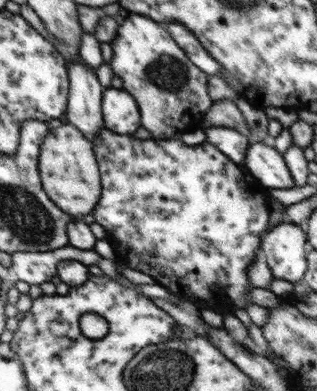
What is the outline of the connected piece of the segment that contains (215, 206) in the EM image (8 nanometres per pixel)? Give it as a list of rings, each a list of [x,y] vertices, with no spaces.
[[[101,128],[97,138],[93,140],[93,149],[96,160],[98,161],[99,172],[101,176],[101,197],[91,212],[98,222],[103,226],[106,232],[106,238],[113,245],[117,252],[117,261],[122,261],[130,265],[130,268],[145,272],[157,280],[157,284],[164,286],[170,293],[177,295],[178,298],[191,300],[203,304],[204,310],[208,310],[215,316],[228,318],[226,312],[232,312],[234,309],[244,309],[244,306],[252,303],[248,298],[248,291],[252,286],[248,282],[247,270],[254,262],[258,252],[260,252],[260,234],[262,234],[269,223],[269,200],[268,188],[264,187],[249,172],[244,164],[232,162],[228,156],[222,154],[216,146],[209,142],[203,142],[196,146],[188,146],[179,138],[174,139],[146,139],[142,140],[133,135],[119,135],[106,128]]]

